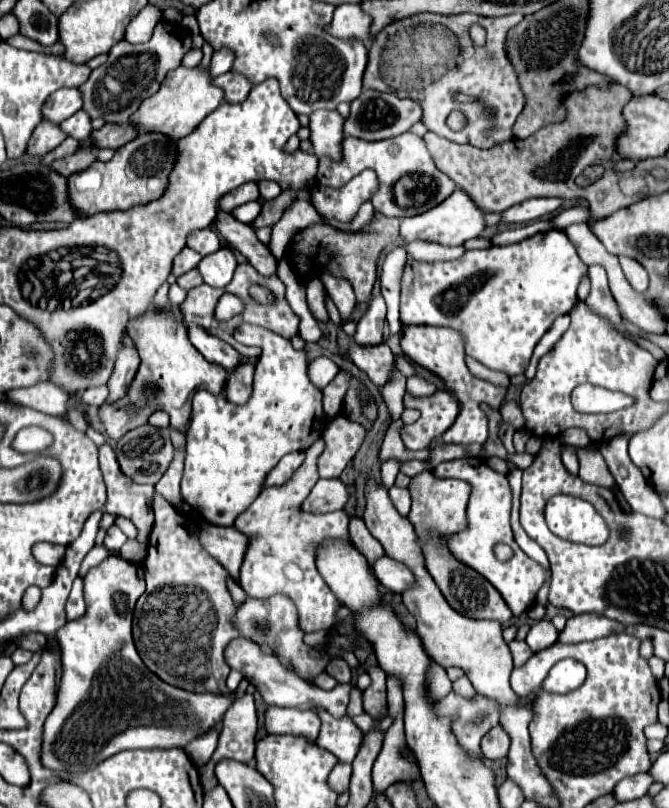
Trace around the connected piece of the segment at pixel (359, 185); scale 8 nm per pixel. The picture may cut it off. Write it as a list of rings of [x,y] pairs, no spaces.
[[[364,170],[362,174],[352,178],[344,188],[338,190],[314,186],[312,204],[320,214],[328,218],[336,218],[340,222],[348,222],[356,216],[360,202],[370,200],[376,188],[378,188],[376,174],[372,170]]]

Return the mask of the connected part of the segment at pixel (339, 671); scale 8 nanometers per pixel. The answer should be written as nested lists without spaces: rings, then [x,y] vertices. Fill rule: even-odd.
[[[334,658],[328,662],[326,666],[326,672],[338,680],[338,684],[342,682],[350,682],[350,666],[342,660],[342,658]]]

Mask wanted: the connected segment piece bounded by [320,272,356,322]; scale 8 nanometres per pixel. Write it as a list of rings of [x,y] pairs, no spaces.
[[[324,272],[324,274],[320,276],[320,280],[322,280],[322,284],[326,286],[328,296],[330,296],[332,302],[336,304],[342,322],[348,320],[350,314],[352,314],[352,310],[354,310],[354,306],[356,306],[356,296],[354,296],[352,286],[350,286],[346,280],[342,280],[342,278],[330,276],[328,272]]]

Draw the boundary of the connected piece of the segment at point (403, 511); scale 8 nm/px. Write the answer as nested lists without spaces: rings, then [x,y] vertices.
[[[392,486],[388,492],[390,492],[390,500],[392,500],[394,508],[400,512],[400,516],[408,516],[408,512],[410,512],[410,492],[406,488],[398,488],[398,486]]]

